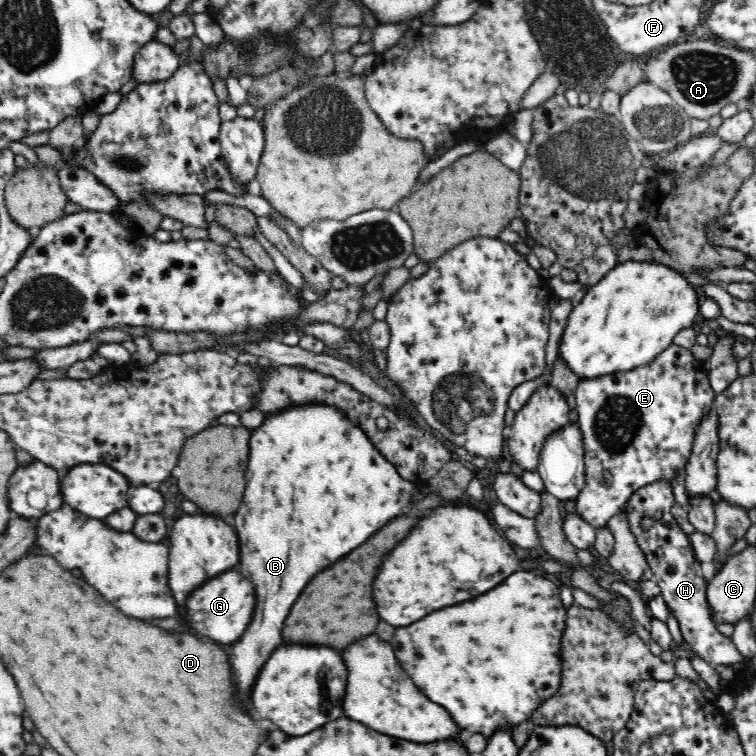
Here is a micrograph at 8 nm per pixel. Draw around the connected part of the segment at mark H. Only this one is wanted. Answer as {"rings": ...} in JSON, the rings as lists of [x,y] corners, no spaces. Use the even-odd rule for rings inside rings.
{"rings":[[[658,480],[654,484],[646,484],[638,488],[630,500],[626,502],[624,513],[628,515],[630,532],[636,535],[638,544],[646,556],[647,565],[655,575],[656,583],[660,587],[669,610],[679,622],[679,628],[686,642],[687,648],[704,659],[707,664],[716,666],[732,666],[745,662],[745,658],[738,652],[731,637],[725,637],[718,629],[711,615],[711,610],[706,598],[707,581],[702,575],[700,563],[694,557],[688,536],[678,526],[672,516],[671,508],[674,506],[674,493],[670,482]],[[649,516],[653,520],[650,528],[640,525],[640,520]]]}

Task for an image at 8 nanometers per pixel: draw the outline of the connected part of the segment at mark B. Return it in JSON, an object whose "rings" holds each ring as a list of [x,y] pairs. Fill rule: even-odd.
{"rings":[[[324,404],[290,406],[266,416],[258,428],[251,430],[245,474],[248,490],[245,490],[246,498],[242,499],[238,512],[234,514],[232,526],[238,535],[238,570],[254,582],[258,604],[250,628],[232,646],[228,660],[238,698],[248,712],[256,676],[262,664],[272,656],[274,648],[284,644],[282,626],[302,589],[322,569],[352,552],[358,544],[366,542],[390,520],[409,514],[418,490],[417,484],[402,478],[394,464],[382,456],[356,421]]]}

